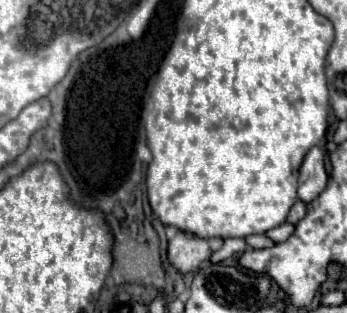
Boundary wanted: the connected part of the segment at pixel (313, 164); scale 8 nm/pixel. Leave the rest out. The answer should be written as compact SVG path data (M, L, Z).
M314 146L300 168L300 184L298 184L298 198L304 202L312 202L328 184L328 174L324 166L326 154L322 148Z

